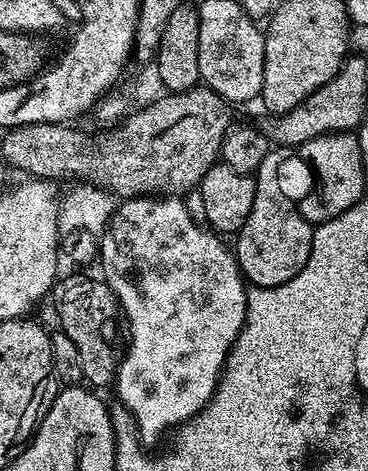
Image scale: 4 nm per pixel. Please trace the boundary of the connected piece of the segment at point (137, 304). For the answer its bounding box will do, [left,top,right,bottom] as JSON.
[107,194,247,445]

